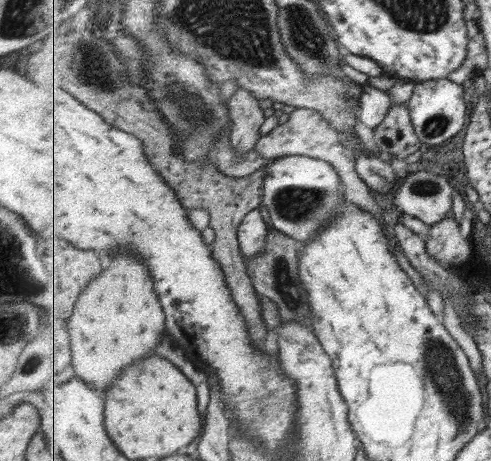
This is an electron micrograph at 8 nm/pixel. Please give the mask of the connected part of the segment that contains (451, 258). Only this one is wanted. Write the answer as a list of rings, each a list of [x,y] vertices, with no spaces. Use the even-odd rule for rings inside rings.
[[[452,213],[439,221],[438,224],[428,228],[426,237],[426,248],[428,252],[439,261],[447,261],[450,268],[461,268],[470,260],[471,238],[465,238],[461,234],[459,222],[453,218]]]

